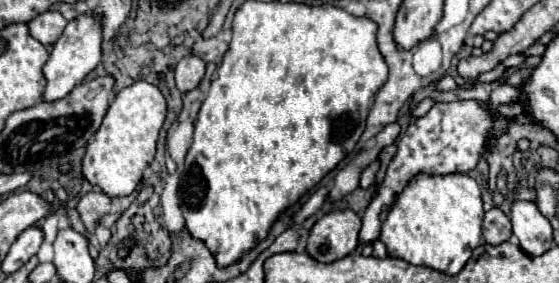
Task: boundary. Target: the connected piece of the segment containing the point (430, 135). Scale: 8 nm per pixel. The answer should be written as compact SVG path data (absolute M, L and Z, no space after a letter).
M509 84L497 86L487 102L481 100L457 100L457 102L437 102L423 118L413 120L403 138L397 144L397 152L387 166L387 174L377 196L371 200L363 214L363 228L359 232L361 242L373 242L379 238L379 228L389 212L391 204L397 200L397 194L409 184L417 174L453 174L469 172L477 166L479 158L489 150L489 144L503 136L509 128L509 120L497 112L501 104L515 104L519 100L519 90Z

